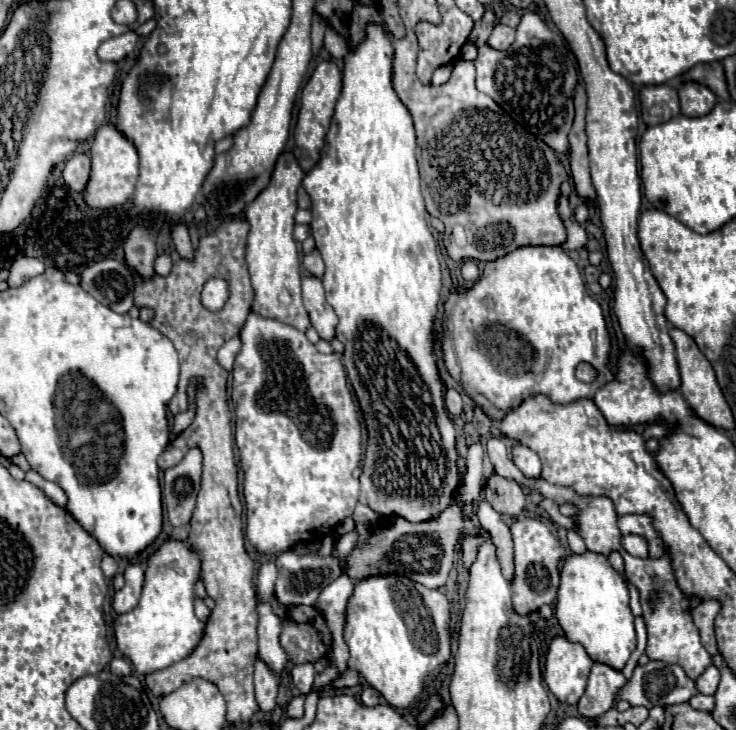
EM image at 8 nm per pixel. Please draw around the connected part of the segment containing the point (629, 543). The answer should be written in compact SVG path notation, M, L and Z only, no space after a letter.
M632 536L632 540L630 540L630 538L624 538L624 540L622 540L622 546L624 546L632 556L640 556L640 558L646 556L646 542L638 542L638 536Z

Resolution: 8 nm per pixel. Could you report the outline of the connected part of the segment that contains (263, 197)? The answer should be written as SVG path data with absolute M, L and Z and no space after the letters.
M288 150L282 152L276 162L276 168L274 168L274 174L272 174L268 188L264 188L258 194L258 198L252 204L248 204L248 208L246 208L246 220L250 224L250 232L248 232L248 240L246 240L246 266L248 266L252 290L254 290L252 312L256 312L264 318L276 318L284 324L294 324L294 328L306 332L306 328L310 328L310 318L303 305L300 257L296 252L296 240L292 236L294 214L296 214L296 190L302 184L302 178L304 178L304 172L298 166L294 154Z

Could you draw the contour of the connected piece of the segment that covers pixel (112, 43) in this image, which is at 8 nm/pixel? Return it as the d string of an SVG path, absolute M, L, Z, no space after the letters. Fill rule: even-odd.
M126 32L122 36L110 38L106 40L100 48L98 48L98 56L102 60L112 60L112 62L120 62L128 52L134 50L138 42L138 34L136 32Z

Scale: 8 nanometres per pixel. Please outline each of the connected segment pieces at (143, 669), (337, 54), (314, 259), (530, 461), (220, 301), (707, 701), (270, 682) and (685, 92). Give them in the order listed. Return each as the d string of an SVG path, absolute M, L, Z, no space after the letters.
M166 540L148 560L142 598L130 614L120 614L114 622L118 650L132 662L138 674L164 670L186 658L200 636L204 622L194 614L194 582L200 578L200 558L184 542Z
M330 26L326 28L324 46L326 46L328 54L330 54L334 60L340 60L340 58L344 58L344 56L348 54L348 44L346 44L346 40L344 40L340 34L336 34Z
M316 248L302 258L302 266L304 266L312 276L316 276L316 278L322 278L322 274L324 274L324 262L322 262L322 256L320 256L320 252L318 252Z
M516 444L512 450L512 458L514 458L514 464L524 472L526 478L538 478L540 476L542 466L540 466L540 458L534 450L530 450L522 444Z
M212 278L204 284L202 290L202 304L208 310L220 310L224 306L224 302L228 300L228 284L220 278Z
M696 694L696 696L692 696L688 700L688 704L694 710L706 710L706 712L710 712L712 710L712 704L714 704L714 698L712 696L700 696L700 694Z
M260 658L254 662L254 684L256 684L256 700L260 704L260 710L268 712L276 706L276 694L280 688L282 678L274 674L268 664Z
M682 82L678 88L680 94L680 104L682 104L682 114L686 116L704 116L708 114L714 104L716 104L716 96L714 92L698 82Z

